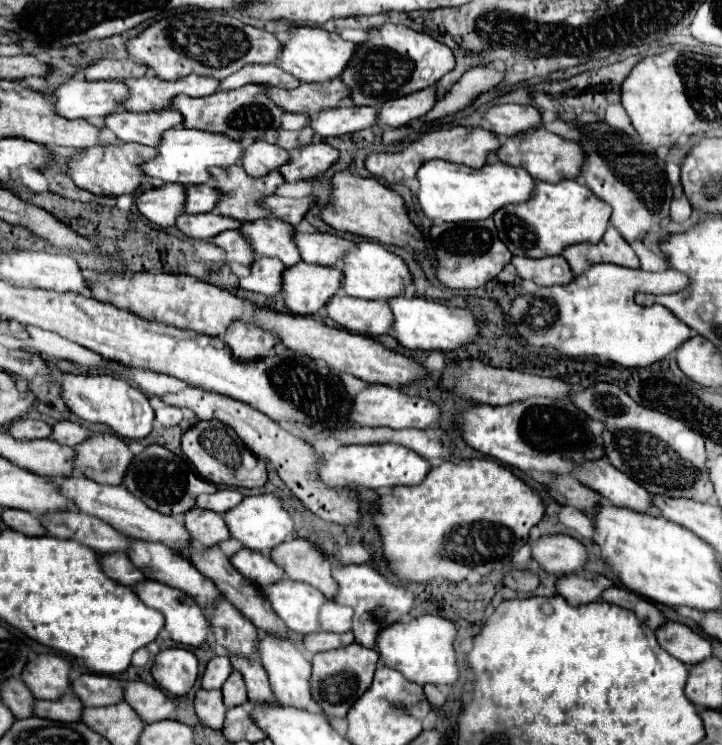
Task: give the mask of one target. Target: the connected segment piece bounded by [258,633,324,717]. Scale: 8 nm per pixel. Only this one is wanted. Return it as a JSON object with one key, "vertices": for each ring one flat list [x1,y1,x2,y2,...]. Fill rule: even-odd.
{"vertices":[[260,635,260,645,258,645,258,653,260,653,260,661,264,665,264,669,268,671,270,677,270,685,272,691,276,695,276,699,282,705,288,707,296,707,296,709,304,709,308,713,320,713,324,717,324,709,320,709,320,705,316,705,316,701,312,701,312,687,310,687,310,659,296,649,288,639,280,639,274,635]]}

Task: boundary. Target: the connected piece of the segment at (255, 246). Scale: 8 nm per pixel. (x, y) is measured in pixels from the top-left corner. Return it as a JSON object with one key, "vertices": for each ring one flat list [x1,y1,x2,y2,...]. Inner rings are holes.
{"vertices":[[276,217,244,223,238,231,248,239,256,257,278,257,286,267,300,261,300,253,292,243,294,227]]}

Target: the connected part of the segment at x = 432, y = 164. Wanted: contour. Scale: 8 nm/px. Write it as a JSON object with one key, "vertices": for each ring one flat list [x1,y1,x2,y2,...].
{"vertices":[[426,161,418,173,416,179,420,183,416,197,420,199,422,213,432,221,476,221,476,219,488,219,494,215,500,207,508,203,522,203,530,197,534,179,530,173,522,167,510,167,506,163,486,163,480,169,454,165,446,161]]}

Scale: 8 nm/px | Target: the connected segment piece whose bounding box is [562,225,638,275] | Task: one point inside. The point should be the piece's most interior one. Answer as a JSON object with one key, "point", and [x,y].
{"point":[612,248]}

